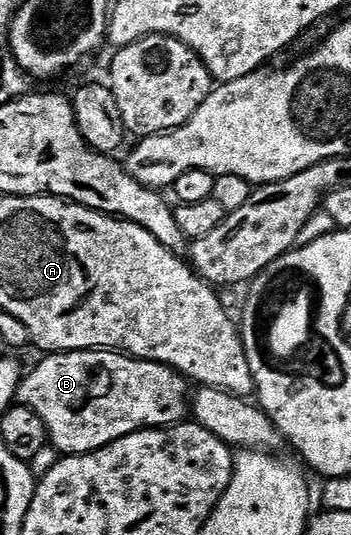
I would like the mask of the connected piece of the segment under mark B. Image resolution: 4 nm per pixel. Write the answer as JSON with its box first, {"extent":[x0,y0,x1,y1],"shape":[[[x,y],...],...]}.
{"extent":[17,348,191,456],"shape":[[[89,348],[85,352],[54,352],[42,355],[42,360],[33,369],[26,371],[21,377],[21,384],[17,387],[17,400],[25,407],[35,410],[43,418],[52,447],[58,448],[58,453],[70,456],[82,456],[85,452],[97,452],[103,446],[123,438],[127,434],[137,432],[141,428],[167,428],[171,424],[188,421],[191,416],[191,384],[185,376],[166,364],[157,364],[154,360],[138,360],[136,356],[128,355],[120,350],[98,350]]]}

